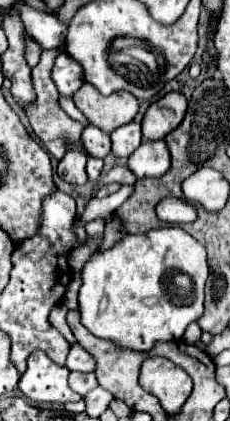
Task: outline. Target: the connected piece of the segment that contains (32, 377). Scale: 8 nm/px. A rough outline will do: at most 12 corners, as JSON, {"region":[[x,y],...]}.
{"region":[[37,350],[19,390],[33,402],[81,400],[69,370]]}

